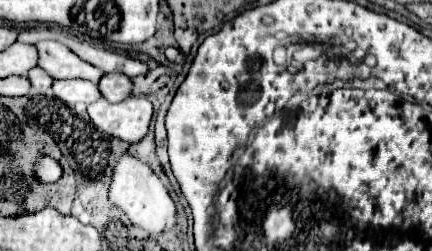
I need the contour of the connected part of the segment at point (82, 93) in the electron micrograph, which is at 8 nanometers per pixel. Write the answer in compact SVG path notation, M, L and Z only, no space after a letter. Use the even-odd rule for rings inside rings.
M55 80L52 89L54 96L66 104L73 114L87 114L87 106L100 98L98 86L88 80Z

